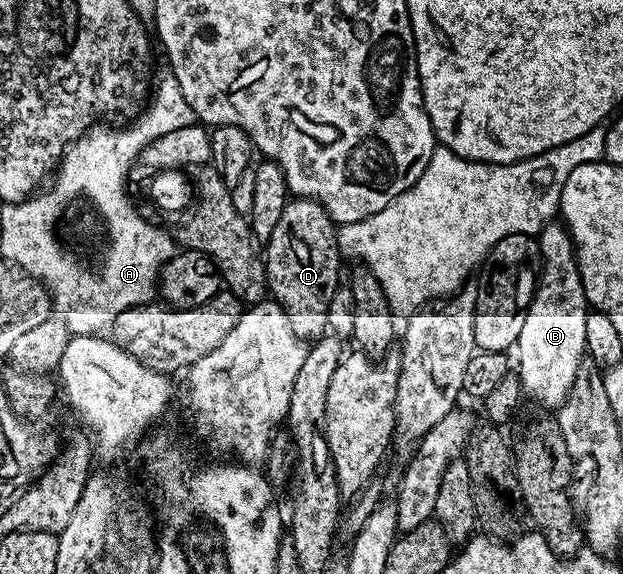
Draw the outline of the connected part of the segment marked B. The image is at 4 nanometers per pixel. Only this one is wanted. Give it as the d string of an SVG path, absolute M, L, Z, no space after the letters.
M548 224L537 235L537 250L543 253L543 274L538 275L535 297L521 327L517 343L519 367L517 373L523 381L523 390L529 398L543 406L558 408L563 405L579 366L587 353L585 320L589 303L583 291L579 264L575 261L573 239L566 225Z

